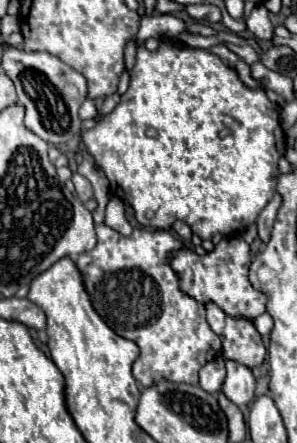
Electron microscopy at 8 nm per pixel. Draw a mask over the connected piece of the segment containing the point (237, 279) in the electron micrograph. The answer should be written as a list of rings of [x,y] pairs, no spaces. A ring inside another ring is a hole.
[[[226,236],[206,256],[200,256],[192,250],[178,250],[172,254],[170,264],[176,270],[176,274],[180,276],[180,288],[184,294],[196,298],[202,304],[214,302],[230,316],[254,320],[256,316],[260,316],[266,310],[266,296],[262,292],[254,290],[248,280],[250,262],[252,262],[250,246],[240,236]]]

